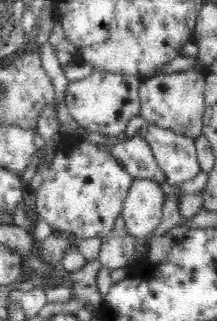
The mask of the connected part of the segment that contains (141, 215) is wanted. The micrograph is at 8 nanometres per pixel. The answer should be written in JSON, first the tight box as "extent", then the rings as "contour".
{"extent":[122,179,165,238],"contour":[[[135,179],[122,208],[124,232],[137,238],[149,236],[161,224],[165,197],[157,182]]]}

